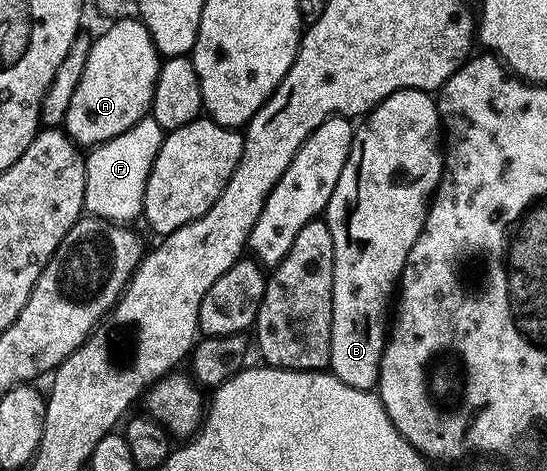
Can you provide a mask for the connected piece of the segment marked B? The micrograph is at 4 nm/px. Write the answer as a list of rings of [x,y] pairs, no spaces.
[[[396,91],[368,112],[363,122],[362,127],[356,128],[347,165],[343,165],[343,173],[339,173],[335,193],[331,193],[323,218],[331,229],[333,242],[333,320],[329,367],[339,381],[360,391],[373,391],[387,338],[391,300],[398,290],[407,257],[425,224],[429,198],[441,181],[443,128],[436,98],[427,91]]]

